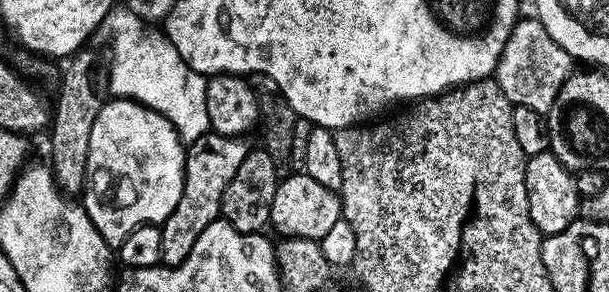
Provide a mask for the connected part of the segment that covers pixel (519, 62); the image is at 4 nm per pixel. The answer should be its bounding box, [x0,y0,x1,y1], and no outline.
[495,17,573,114]

